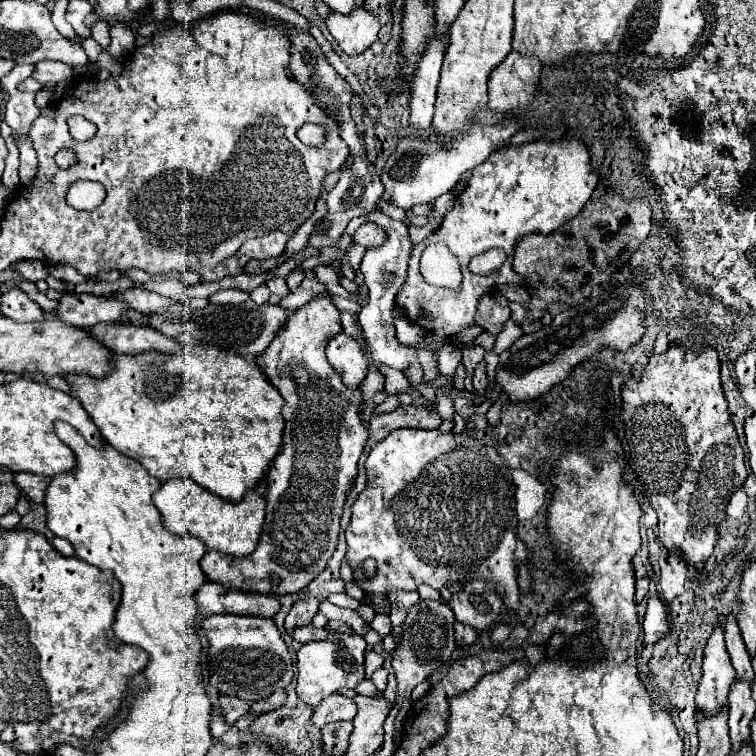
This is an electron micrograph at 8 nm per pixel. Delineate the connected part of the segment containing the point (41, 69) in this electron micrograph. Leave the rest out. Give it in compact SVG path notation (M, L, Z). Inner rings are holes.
M43 61L43 63L37 63L35 67L37 67L37 71L35 71L33 79L37 79L41 85L55 85L63 79L73 77L73 69L63 63L57 63L57 61Z

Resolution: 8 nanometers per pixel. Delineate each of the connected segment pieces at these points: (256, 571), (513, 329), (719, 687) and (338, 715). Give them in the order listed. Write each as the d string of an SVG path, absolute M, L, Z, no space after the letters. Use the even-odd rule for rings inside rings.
M323 293L309 301L307 305L299 307L285 323L285 327L279 331L275 341L265 349L265 369L269 373L269 381L273 387L281 393L285 405L283 405L283 445L279 455L275 457L269 473L267 473L267 491L265 491L265 523L263 523L263 535L259 539L257 549L247 557L227 557L217 551L207 551L201 559L201 569L207 575L209 581L267 593L267 595L295 595L303 591L325 567L331 559L337 537L339 537L339 519L341 509L345 503L347 493L353 487L353 481L357 477L357 461L361 457L361 451L369 439L367 429L363 427L359 419L359 399L353 395L349 387L343 385L339 373L329 365L325 357L325 347L341 331L339 323L339 311L331 301L329 293Z
M509 319L507 323L505 323L505 329L497 335L497 341L495 341L495 351L505 351L507 347L511 347L519 337L523 335L523 329L521 329L521 325L517 323L517 321L513 321L513 319Z
M723 617L713 627L711 637L703 649L703 675L697 687L697 705L707 715L715 715L725 703L729 695L729 687L735 681L737 673L727 657L725 641L723 641Z
M333 693L327 699L323 699L323 705L319 705L319 709L315 709L311 721L317 729L321 729L331 721L352 721L355 713L357 713L357 707L351 699Z

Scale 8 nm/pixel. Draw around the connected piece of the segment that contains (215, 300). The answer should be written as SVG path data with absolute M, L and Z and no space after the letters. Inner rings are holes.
M225 289L211 295L213 305L239 305L249 299L249 293L243 293L239 289Z

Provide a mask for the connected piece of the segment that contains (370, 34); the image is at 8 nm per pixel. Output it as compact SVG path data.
M359 5L355 11L351 11L351 15L331 11L325 23L339 49L347 55L357 55L369 49L371 43L377 41L377 33L381 29L379 19L367 11L365 5Z

